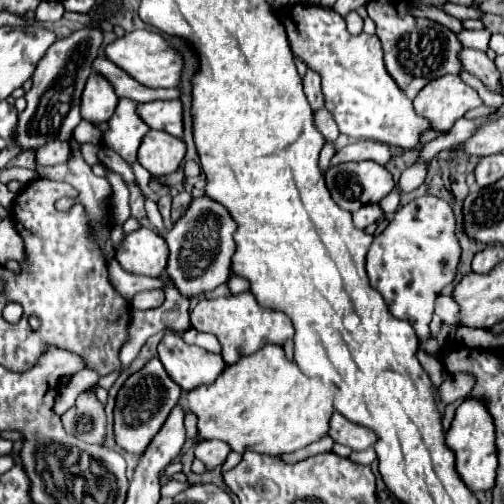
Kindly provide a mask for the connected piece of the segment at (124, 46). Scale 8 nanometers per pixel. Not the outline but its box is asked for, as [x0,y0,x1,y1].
[106,29,182,87]

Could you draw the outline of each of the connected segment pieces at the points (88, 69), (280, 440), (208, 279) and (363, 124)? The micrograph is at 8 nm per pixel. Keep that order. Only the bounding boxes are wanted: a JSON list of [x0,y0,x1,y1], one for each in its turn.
[[14,25,102,149],[180,345,334,455],[160,195,236,299],[276,3,428,149]]

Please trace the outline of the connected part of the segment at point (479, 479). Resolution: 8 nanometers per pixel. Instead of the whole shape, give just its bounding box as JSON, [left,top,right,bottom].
[446,397,498,491]

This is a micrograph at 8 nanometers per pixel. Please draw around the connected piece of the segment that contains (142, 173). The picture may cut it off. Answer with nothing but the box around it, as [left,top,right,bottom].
[132,161,158,203]

